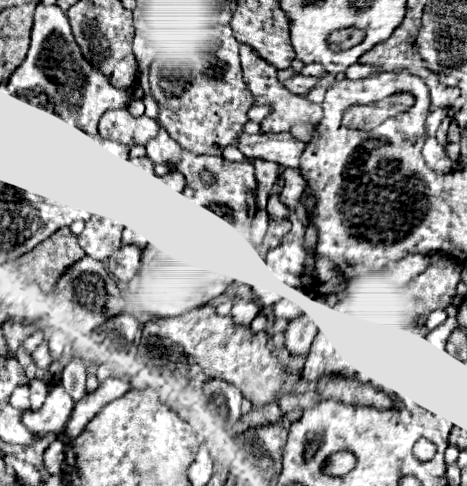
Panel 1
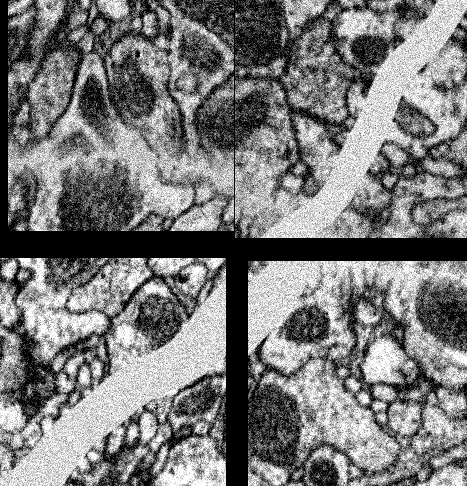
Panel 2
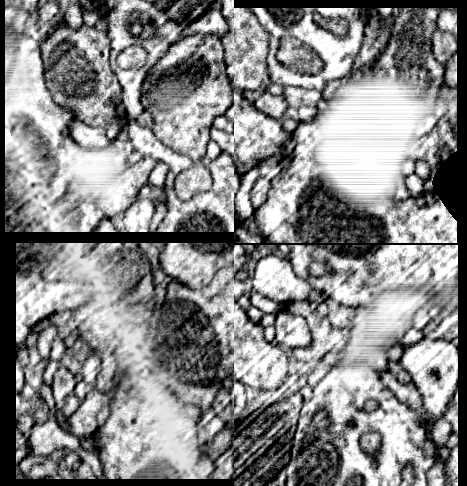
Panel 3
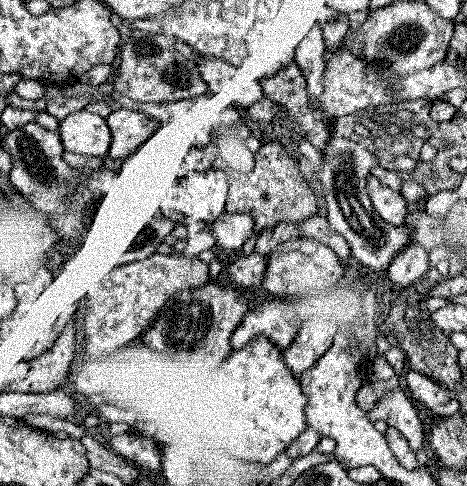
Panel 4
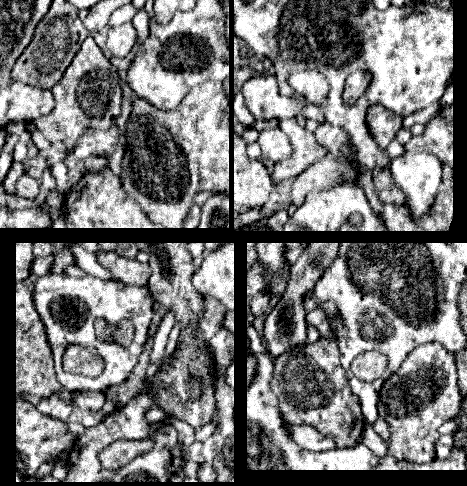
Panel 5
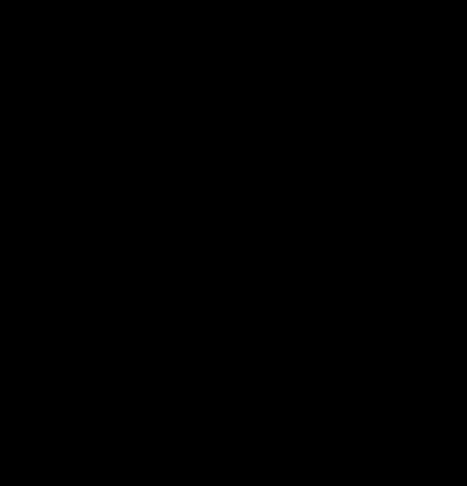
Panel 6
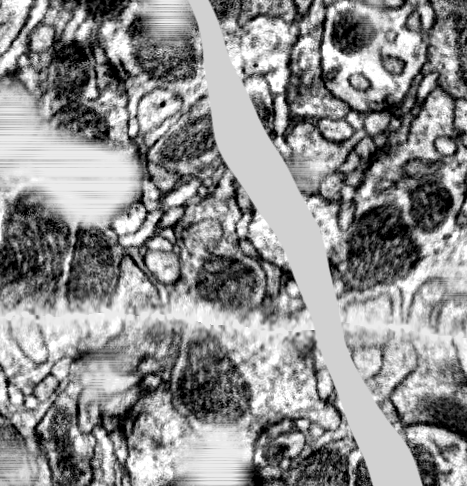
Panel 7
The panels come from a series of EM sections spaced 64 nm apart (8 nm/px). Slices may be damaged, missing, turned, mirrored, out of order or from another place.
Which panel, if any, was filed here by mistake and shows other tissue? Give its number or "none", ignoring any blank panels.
4

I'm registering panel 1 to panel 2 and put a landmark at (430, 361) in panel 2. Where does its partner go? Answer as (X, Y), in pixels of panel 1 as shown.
(340, 262)

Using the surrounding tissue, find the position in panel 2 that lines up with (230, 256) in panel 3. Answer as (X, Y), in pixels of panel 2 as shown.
(322, 347)

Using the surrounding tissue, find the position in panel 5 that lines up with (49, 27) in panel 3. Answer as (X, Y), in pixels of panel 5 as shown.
(282, 333)

